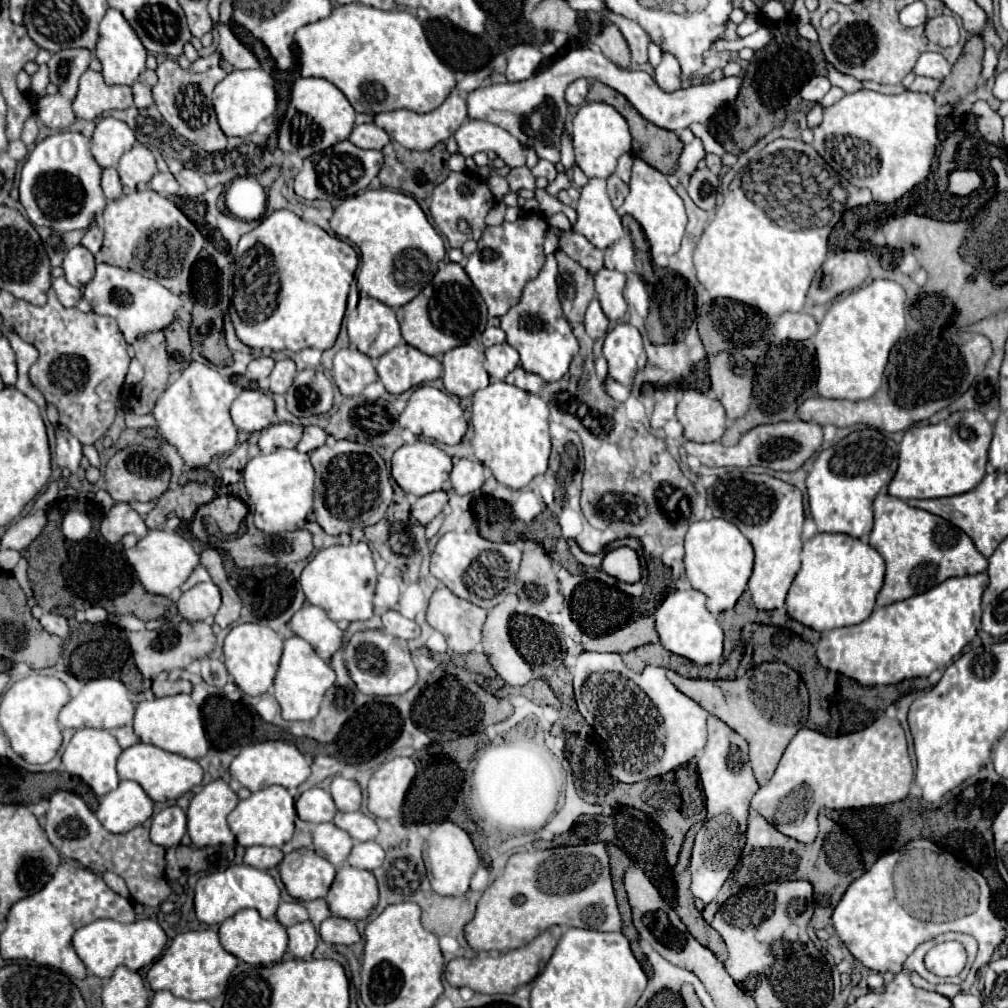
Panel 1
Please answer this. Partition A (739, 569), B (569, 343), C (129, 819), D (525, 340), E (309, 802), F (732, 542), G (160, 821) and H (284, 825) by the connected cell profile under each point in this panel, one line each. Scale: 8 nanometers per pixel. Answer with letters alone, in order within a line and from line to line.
A F
B D
C
E
G
H

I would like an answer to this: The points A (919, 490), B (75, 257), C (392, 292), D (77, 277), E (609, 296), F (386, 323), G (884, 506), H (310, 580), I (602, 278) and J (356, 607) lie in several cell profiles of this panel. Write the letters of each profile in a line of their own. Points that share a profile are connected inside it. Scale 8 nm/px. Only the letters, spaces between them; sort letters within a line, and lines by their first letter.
A
B D
C
E I
F
G
H J

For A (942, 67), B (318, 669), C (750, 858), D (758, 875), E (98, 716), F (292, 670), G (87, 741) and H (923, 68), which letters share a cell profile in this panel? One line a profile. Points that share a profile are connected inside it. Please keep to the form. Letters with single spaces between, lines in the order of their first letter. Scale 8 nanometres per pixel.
A H
B F
C D
E
G

